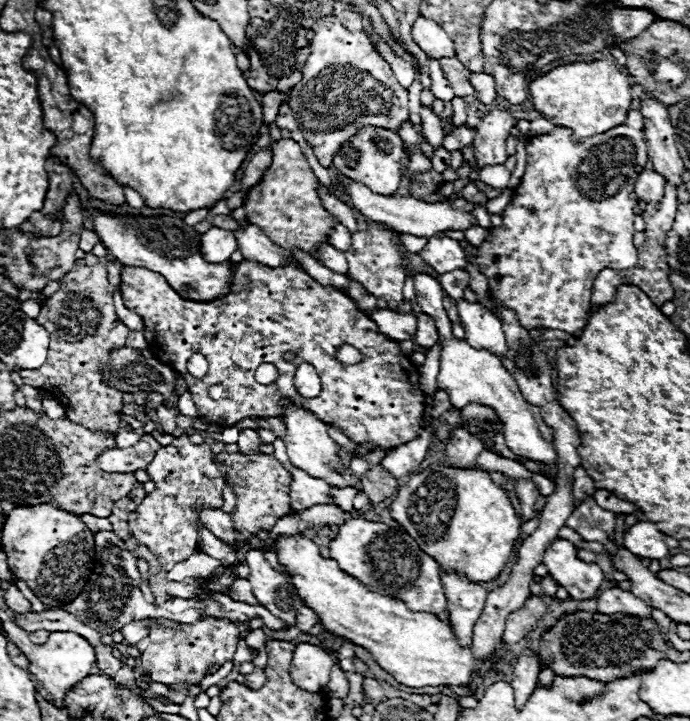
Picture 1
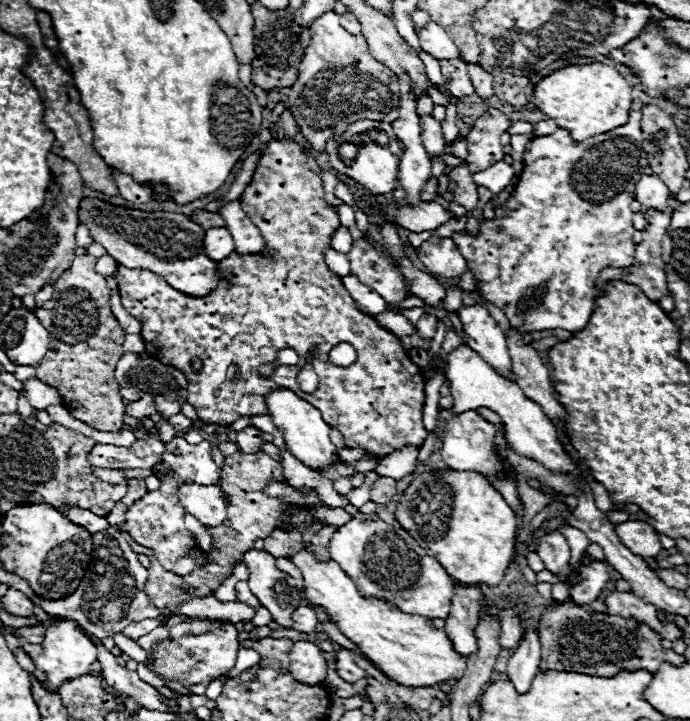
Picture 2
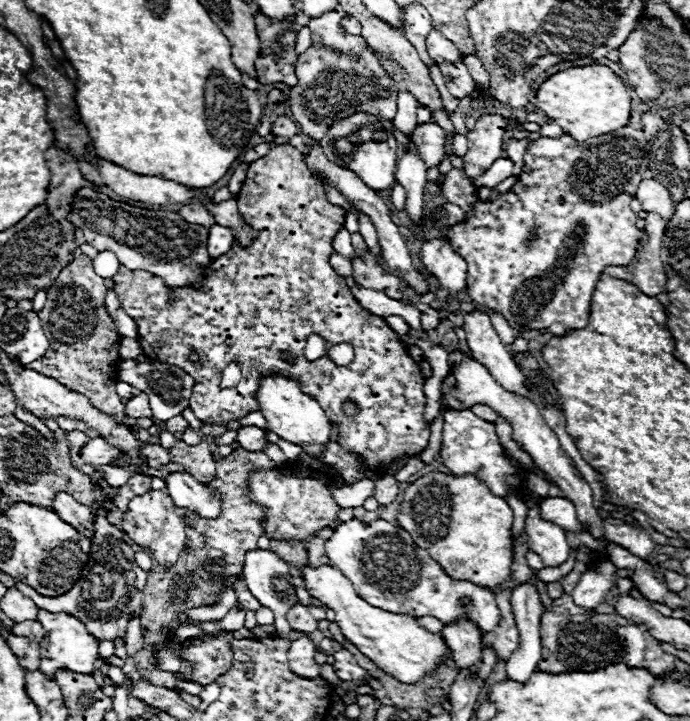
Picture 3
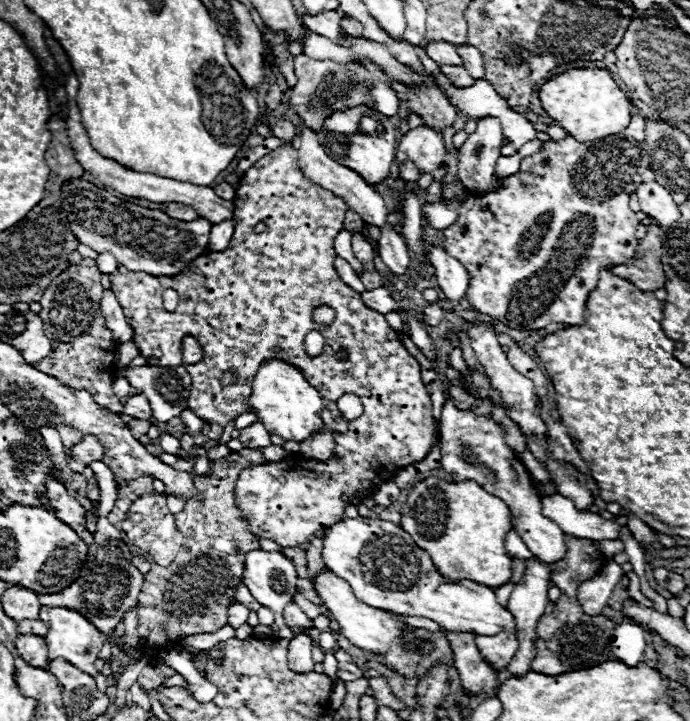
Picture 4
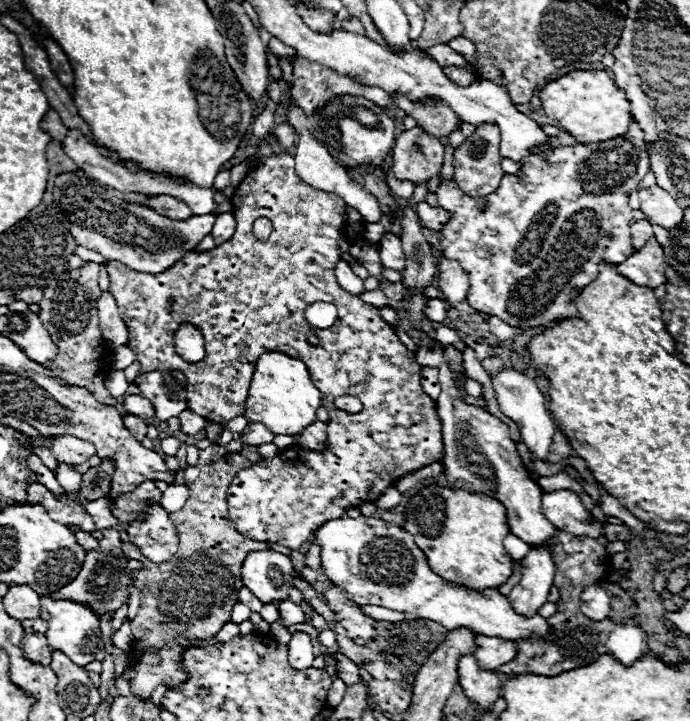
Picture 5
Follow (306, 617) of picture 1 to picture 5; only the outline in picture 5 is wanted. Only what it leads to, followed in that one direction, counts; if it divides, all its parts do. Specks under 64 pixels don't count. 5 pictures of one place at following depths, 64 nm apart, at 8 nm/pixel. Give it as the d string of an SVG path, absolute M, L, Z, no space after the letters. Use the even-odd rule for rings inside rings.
M284 600L280 604L280 620L284 622L284 626L292 626L292 624L302 624L306 622L304 612L300 610L298 604L294 604L292 600Z

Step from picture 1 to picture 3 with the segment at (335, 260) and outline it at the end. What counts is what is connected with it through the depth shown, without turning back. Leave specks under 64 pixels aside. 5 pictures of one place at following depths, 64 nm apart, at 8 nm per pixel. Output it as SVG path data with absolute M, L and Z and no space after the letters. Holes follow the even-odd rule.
M332 254L330 256L330 262L332 262L332 268L336 270L336 274L340 274L342 278L350 278L352 276L352 262L340 254Z

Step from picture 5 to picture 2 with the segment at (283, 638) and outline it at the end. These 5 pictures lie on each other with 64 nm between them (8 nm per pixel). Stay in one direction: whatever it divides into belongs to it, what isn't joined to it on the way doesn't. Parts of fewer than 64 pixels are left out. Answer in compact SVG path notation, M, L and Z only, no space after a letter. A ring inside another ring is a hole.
M248 550L248 552L244 554L244 562L246 562L248 570L250 570L248 586L250 586L252 594L256 594L256 598L260 600L260 604L270 610L270 614L272 614L272 618L274 618L274 622L276 622L278 626L282 626L282 628L292 628L292 618L290 618L290 616L292 616L292 612L296 610L296 606L302 604L302 600L300 600L294 584L290 582L292 576L288 576L288 574L282 572L282 570L278 570L278 568L276 568L276 558L274 558L272 554L268 554L266 550Z

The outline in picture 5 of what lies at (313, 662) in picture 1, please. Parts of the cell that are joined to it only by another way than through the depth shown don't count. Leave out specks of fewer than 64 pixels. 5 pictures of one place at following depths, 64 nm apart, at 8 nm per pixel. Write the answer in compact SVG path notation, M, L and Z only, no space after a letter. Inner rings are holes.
M294 632L288 644L288 662L292 668L302 670L310 668L314 660L314 650L312 650L312 640L306 632Z

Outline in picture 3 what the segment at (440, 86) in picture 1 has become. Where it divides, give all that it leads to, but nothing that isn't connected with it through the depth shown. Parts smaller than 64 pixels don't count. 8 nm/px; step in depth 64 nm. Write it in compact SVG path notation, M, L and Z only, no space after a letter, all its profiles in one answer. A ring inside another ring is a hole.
M412 2L404 8L406 14L406 28L404 28L404 36L416 46L416 50L420 59L427 65L434 64L426 50L426 36L432 30L430 28L430 14L424 10L424 6L420 6L418 2Z

